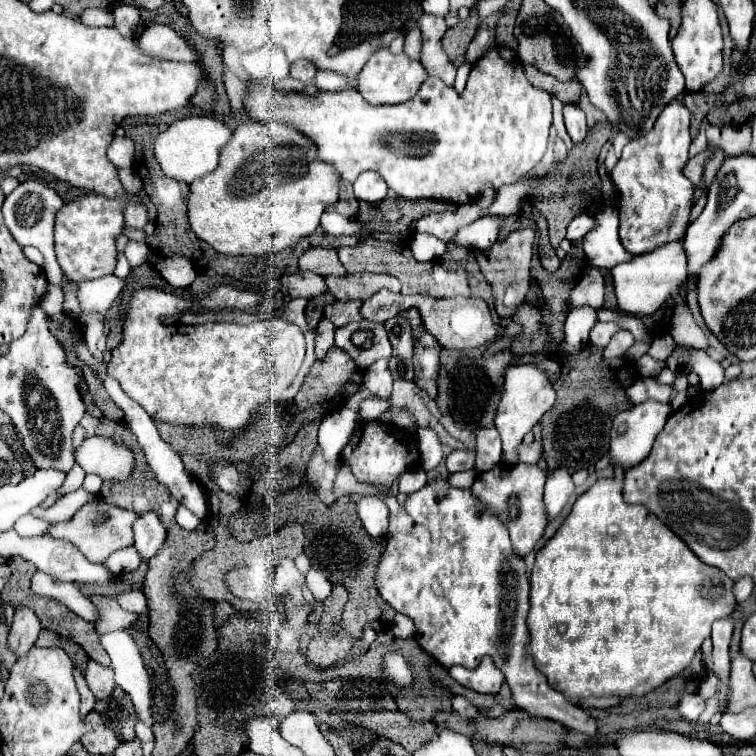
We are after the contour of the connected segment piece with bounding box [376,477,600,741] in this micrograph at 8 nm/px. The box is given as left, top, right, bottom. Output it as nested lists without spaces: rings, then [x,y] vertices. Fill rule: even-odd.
[[[442,477],[428,481],[426,487],[410,493],[404,505],[398,505],[392,493],[390,497],[384,497],[384,501],[390,509],[388,543],[376,567],[376,589],[390,607],[414,621],[414,637],[418,645],[446,669],[454,665],[472,669],[478,667],[478,661],[484,655],[494,657],[494,665],[504,673],[518,709],[530,713],[532,717],[560,721],[576,733],[598,741],[600,735],[596,719],[554,691],[526,655],[526,641],[530,637],[526,627],[530,583],[524,559],[514,555],[506,525],[498,521],[498,515],[494,515],[488,507],[482,507],[472,489],[450,487],[450,483]]]

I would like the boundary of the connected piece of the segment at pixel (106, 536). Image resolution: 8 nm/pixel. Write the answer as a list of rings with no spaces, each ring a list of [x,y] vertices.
[[[88,503],[70,521],[54,523],[54,527],[50,529],[48,535],[56,537],[56,539],[66,539],[66,541],[74,543],[90,561],[104,563],[104,559],[108,559],[114,551],[120,551],[134,543],[134,533],[132,533],[134,519],[138,519],[138,515],[134,511],[120,509],[120,507],[108,505],[108,503]]]

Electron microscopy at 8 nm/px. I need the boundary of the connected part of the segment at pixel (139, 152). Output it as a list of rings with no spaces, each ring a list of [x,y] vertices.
[[[138,125],[138,127],[130,127],[126,129],[126,137],[130,137],[136,143],[136,159],[134,159],[134,171],[142,177],[142,181],[146,183],[146,189],[154,201],[154,205],[158,207],[158,217],[156,217],[156,231],[154,235],[150,235],[146,241],[152,247],[152,251],[164,255],[172,255],[176,251],[184,253],[188,259],[198,259],[200,257],[200,243],[198,237],[190,231],[188,225],[188,215],[186,215],[186,197],[188,197],[188,185],[176,179],[170,179],[166,175],[162,175],[158,161],[154,157],[154,139],[162,129],[156,125]]]

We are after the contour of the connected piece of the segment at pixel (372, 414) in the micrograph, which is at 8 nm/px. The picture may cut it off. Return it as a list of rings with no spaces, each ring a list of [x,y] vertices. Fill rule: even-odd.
[[[370,397],[370,399],[364,399],[360,403],[360,417],[364,421],[376,421],[384,411],[388,409],[388,403],[384,399],[378,399],[378,397]]]

